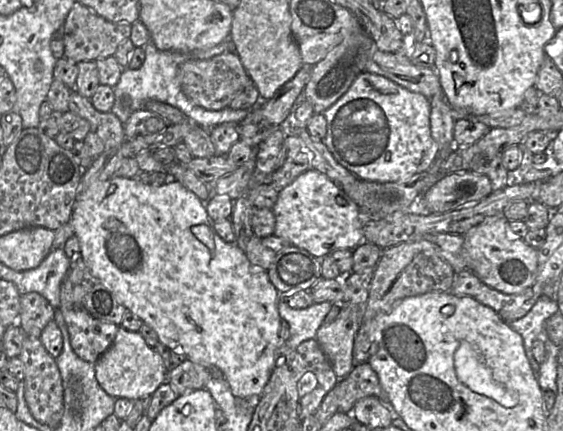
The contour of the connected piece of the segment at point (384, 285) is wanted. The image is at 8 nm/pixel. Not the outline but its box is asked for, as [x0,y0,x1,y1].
[353,239,455,367]

